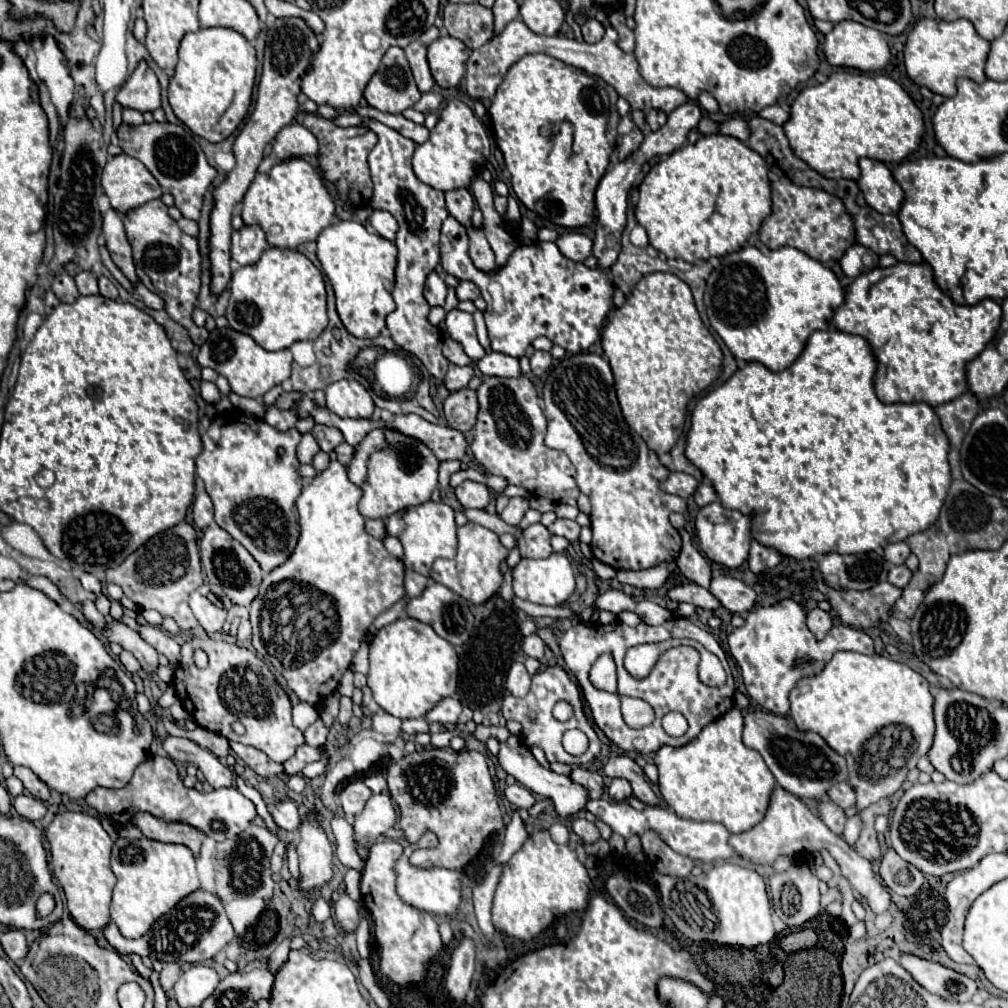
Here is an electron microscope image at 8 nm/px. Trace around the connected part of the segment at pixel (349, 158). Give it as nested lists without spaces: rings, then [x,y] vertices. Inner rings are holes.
[[[307,114],[303,126],[317,138],[319,152],[317,152],[317,170],[321,172],[323,180],[331,182],[339,194],[339,198],[349,206],[357,208],[365,204],[373,194],[373,182],[369,174],[367,156],[377,144],[377,136],[367,128],[339,128],[331,120],[325,120],[319,114]]]

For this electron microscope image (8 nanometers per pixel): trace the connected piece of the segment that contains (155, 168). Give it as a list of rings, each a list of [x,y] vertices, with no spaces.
[[[153,122],[153,124],[143,124],[137,128],[127,128],[123,124],[117,136],[119,136],[119,146],[123,148],[123,152],[143,162],[145,168],[157,178],[161,188],[171,192],[171,196],[175,198],[175,206],[181,210],[181,214],[189,220],[197,220],[201,212],[203,194],[207,192],[217,172],[205,160],[205,154],[199,142],[195,140],[195,136],[191,134],[191,130],[185,126],[169,124],[169,122],[163,122],[163,124]]]

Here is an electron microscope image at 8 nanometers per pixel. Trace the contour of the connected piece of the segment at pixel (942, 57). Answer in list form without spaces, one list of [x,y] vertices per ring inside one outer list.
[[[919,18],[907,34],[907,42],[903,48],[903,62],[909,78],[917,86],[925,86],[935,94],[945,98],[955,94],[955,82],[959,78],[969,78],[973,82],[983,82],[983,66],[987,60],[989,42],[979,38],[973,24],[969,20],[933,20]]]

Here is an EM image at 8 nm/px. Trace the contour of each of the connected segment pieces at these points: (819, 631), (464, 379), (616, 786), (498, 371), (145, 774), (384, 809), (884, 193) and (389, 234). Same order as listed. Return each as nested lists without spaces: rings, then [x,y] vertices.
[[[815,608],[815,610],[807,612],[807,626],[817,638],[823,638],[831,628],[831,616],[827,612],[823,612],[821,608]]]
[[[451,364],[443,382],[445,382],[445,386],[447,386],[449,392],[457,392],[461,388],[467,388],[467,384],[469,384],[471,378],[473,378],[473,368],[471,366],[463,366],[461,368],[461,366]]]
[[[613,778],[611,786],[607,786],[607,796],[609,796],[611,800],[621,802],[621,800],[627,800],[631,794],[633,794],[631,784],[629,784],[627,780],[623,780],[623,778]]]
[[[487,352],[479,362],[477,362],[479,370],[483,376],[519,376],[521,368],[519,368],[519,360],[511,358],[507,354],[501,352]]]
[[[151,756],[141,762],[125,788],[95,788],[87,794],[87,804],[99,814],[109,816],[115,826],[131,824],[131,818],[139,812],[149,812],[151,816],[163,818],[165,822],[181,822],[201,830],[205,836],[223,842],[241,834],[249,822],[257,816],[255,806],[237,788],[219,788],[211,792],[199,792],[195,788],[183,786],[179,770],[171,758]]]
[[[373,794],[367,800],[363,812],[353,822],[353,832],[355,832],[357,844],[367,848],[373,840],[377,840],[389,828],[393,828],[395,818],[397,818],[397,814],[395,814],[391,798],[387,794]]]
[[[861,158],[859,168],[861,176],[857,184],[867,204],[881,214],[895,214],[903,202],[903,190],[893,180],[891,170],[883,162],[871,158]]]
[[[375,210],[375,212],[371,214],[369,222],[371,222],[373,230],[375,230],[379,236],[387,238],[389,242],[395,240],[395,234],[397,234],[397,222],[395,222],[395,218],[393,218],[389,212]]]

